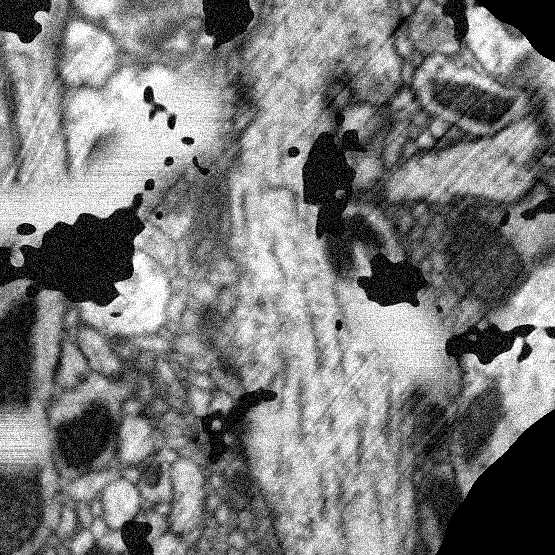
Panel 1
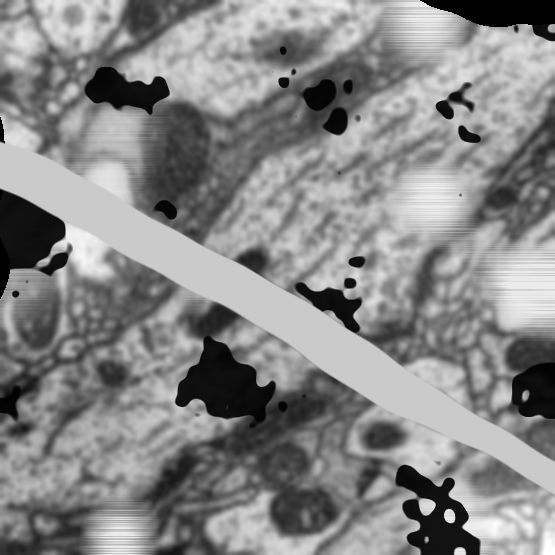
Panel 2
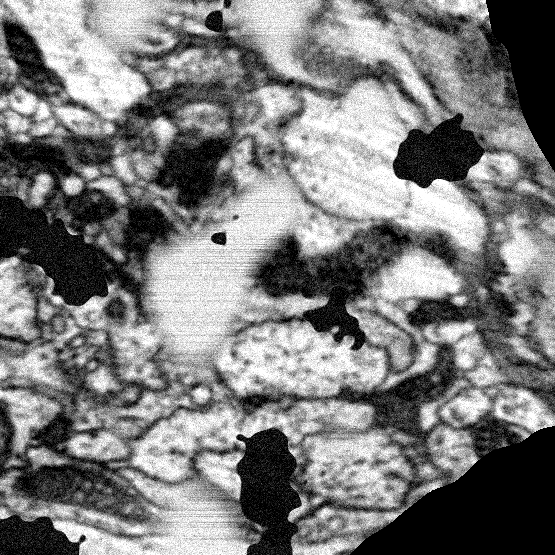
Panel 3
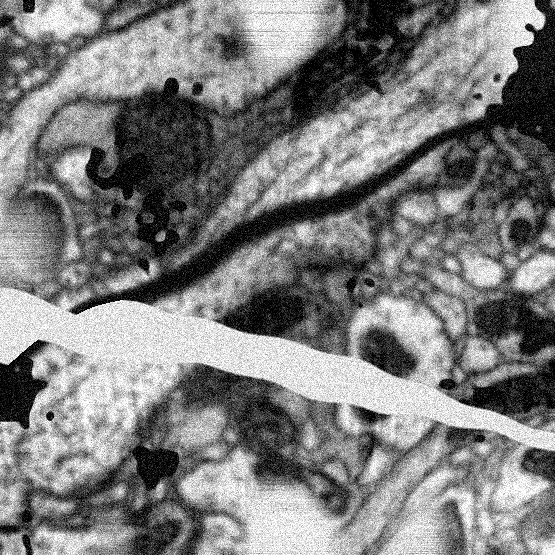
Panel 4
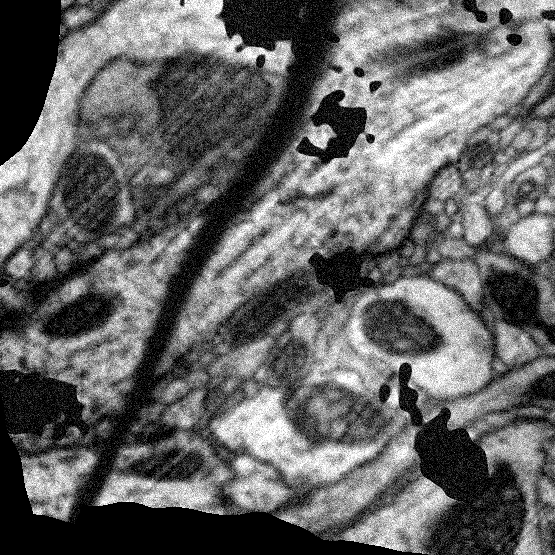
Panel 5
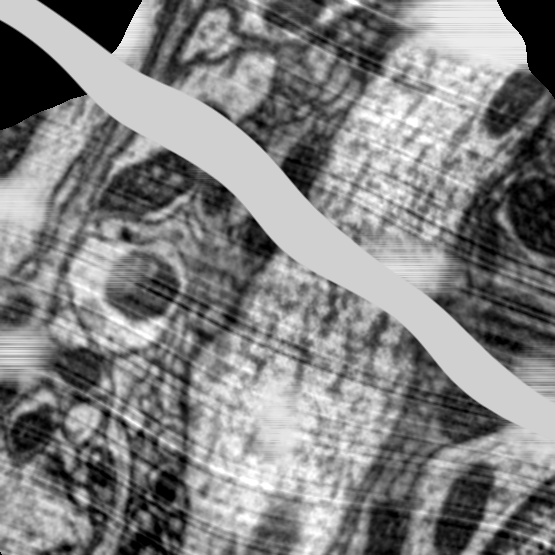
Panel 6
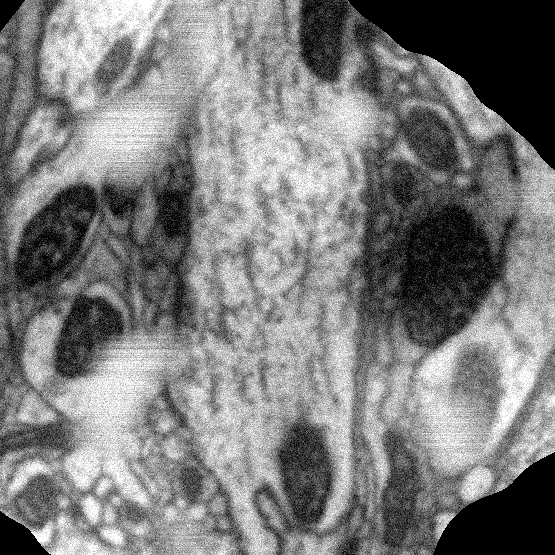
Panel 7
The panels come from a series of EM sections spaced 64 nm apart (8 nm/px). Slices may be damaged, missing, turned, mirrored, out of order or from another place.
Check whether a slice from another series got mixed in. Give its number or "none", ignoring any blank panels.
3

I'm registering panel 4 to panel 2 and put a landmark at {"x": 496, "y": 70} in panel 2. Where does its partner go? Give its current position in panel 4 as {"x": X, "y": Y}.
{"x": 477, "y": 44}

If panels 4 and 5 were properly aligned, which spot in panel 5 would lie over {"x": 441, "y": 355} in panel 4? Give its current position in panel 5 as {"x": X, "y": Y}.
{"x": 464, "y": 338}

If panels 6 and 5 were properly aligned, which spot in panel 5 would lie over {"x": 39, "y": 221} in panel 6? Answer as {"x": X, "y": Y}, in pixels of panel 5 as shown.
{"x": 484, "y": 434}

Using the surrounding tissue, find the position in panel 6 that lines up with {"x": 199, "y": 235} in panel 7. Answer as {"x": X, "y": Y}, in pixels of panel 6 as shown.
{"x": 277, "y": 257}

